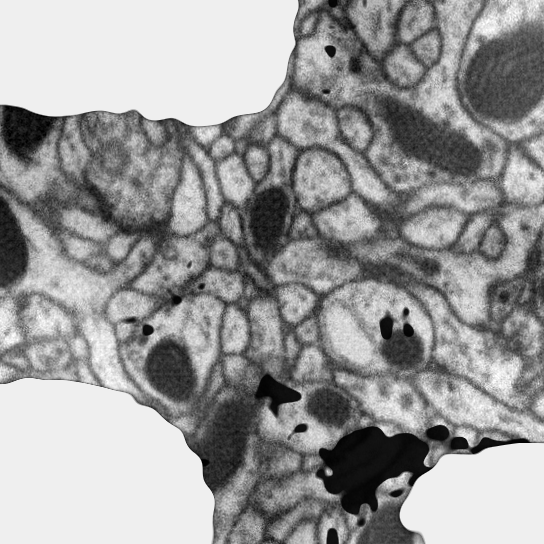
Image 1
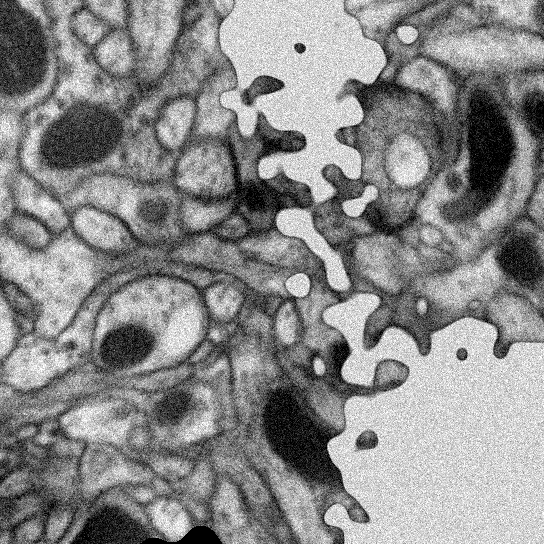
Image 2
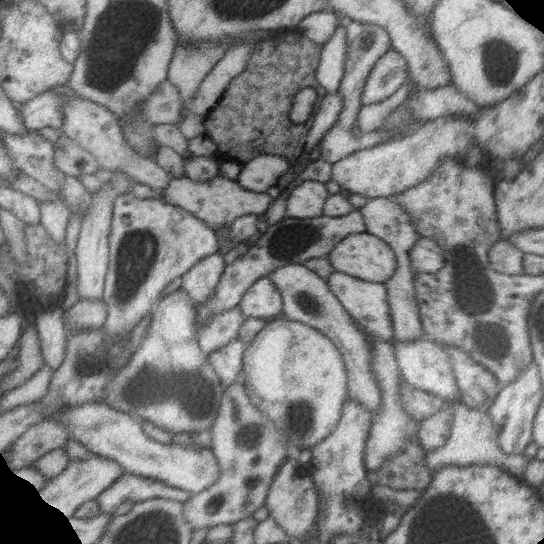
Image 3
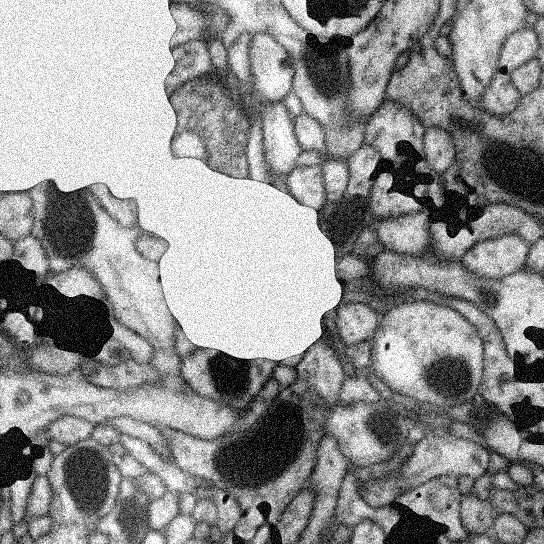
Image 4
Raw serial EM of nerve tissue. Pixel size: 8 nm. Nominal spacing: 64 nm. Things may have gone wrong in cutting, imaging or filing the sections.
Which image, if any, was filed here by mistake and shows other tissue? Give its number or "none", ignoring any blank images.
none

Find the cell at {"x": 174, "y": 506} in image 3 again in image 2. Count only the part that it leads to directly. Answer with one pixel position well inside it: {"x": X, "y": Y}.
{"x": 112, "y": 534}

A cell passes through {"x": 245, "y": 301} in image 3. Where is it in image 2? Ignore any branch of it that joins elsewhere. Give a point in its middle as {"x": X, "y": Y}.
{"x": 223, "y": 303}

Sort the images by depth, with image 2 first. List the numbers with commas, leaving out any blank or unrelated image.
2, 4, 1, 3

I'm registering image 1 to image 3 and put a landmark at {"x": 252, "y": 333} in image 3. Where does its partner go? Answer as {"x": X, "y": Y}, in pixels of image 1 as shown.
{"x": 315, "y": 329}

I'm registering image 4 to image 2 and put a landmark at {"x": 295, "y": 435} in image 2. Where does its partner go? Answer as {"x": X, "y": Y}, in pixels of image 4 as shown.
{"x": 274, "y": 442}

